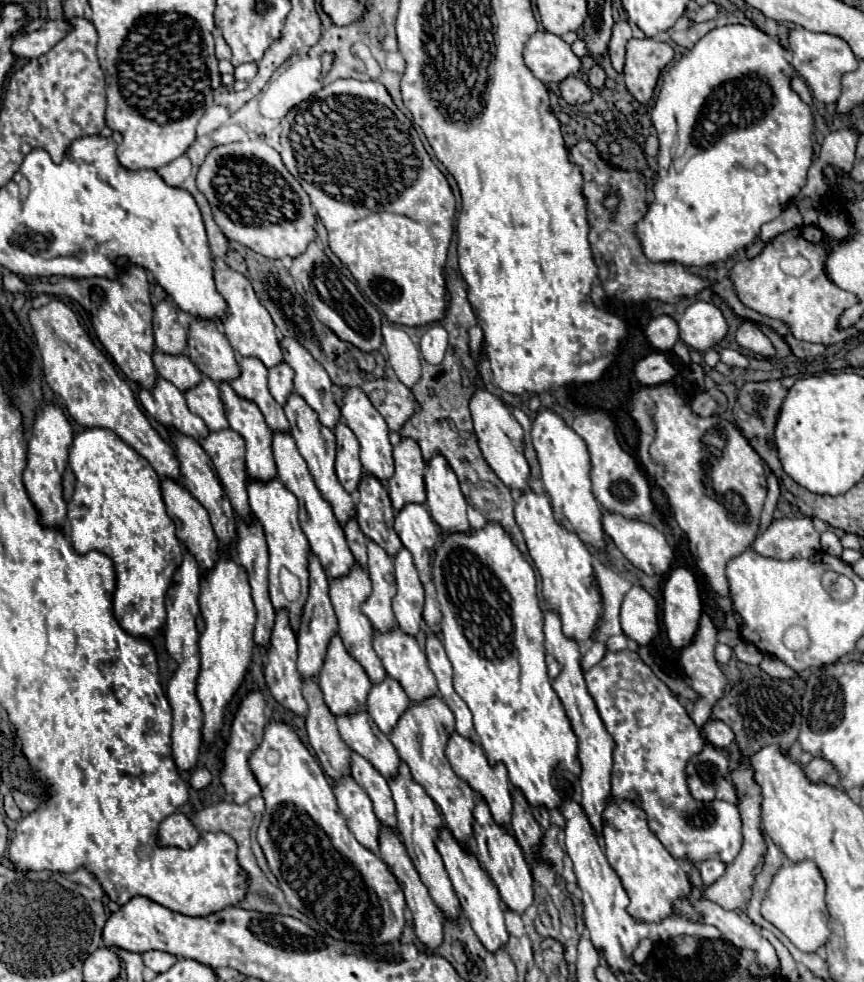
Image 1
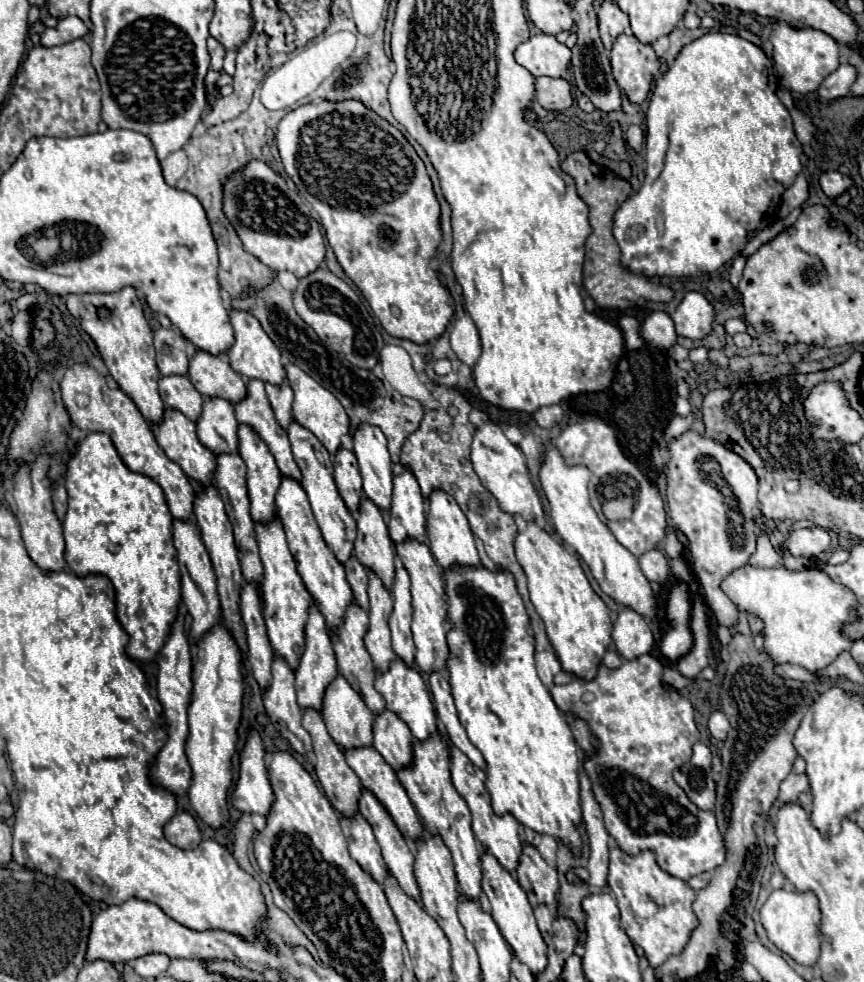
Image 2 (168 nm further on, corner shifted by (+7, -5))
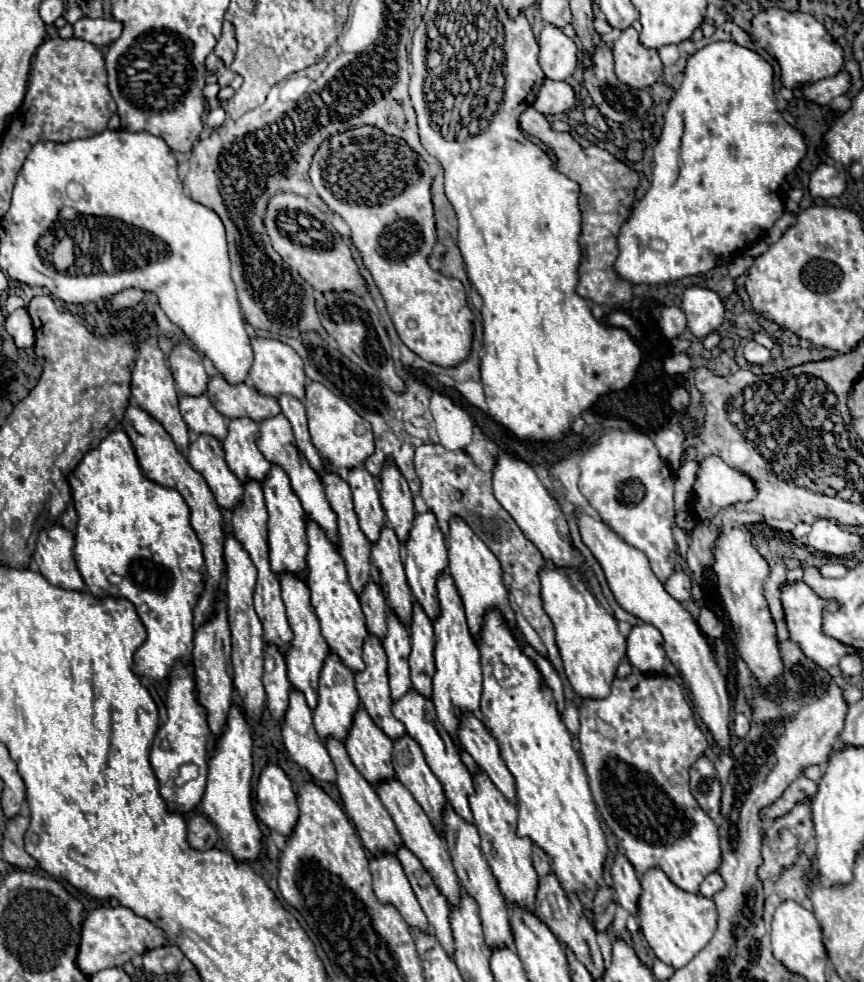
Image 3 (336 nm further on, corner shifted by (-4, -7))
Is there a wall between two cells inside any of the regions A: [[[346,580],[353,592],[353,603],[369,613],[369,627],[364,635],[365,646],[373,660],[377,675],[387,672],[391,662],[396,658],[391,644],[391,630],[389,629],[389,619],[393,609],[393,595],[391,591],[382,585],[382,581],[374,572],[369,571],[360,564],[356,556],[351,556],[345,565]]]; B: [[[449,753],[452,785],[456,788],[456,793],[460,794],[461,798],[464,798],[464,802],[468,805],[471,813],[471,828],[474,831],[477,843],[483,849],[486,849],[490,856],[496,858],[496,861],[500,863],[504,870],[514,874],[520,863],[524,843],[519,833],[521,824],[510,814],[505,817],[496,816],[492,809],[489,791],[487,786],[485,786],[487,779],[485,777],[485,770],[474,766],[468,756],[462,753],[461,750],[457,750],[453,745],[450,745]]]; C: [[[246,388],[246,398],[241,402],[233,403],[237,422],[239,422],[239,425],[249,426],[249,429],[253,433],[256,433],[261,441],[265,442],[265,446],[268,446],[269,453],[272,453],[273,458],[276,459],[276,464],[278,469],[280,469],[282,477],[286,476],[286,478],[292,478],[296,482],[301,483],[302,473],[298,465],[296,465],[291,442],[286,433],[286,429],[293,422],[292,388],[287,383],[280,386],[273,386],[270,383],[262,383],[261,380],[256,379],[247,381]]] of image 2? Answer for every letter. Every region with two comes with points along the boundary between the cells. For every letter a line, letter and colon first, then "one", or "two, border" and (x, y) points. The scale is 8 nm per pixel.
A: two, border (368, 570), (366, 572), (368, 574), (366, 593), (369, 612)
B: one
C: two, border (265, 383), (264, 390), (272, 413), (277, 423), (285, 431)

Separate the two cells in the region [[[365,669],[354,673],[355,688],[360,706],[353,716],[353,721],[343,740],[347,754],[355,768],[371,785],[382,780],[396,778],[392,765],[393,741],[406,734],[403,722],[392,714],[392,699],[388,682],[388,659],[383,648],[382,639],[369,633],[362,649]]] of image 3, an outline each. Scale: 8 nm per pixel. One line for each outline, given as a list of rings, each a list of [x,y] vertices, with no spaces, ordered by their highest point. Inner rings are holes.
[[[369,633],[364,640],[362,658],[363,663],[365,663],[365,669],[354,673],[355,688],[359,696],[360,705],[365,708],[373,722],[394,741],[399,736],[406,734],[406,728],[403,722],[397,720],[395,715],[392,714],[392,699],[388,682],[388,659],[387,653],[385,653],[383,648],[382,639],[375,636],[375,634]]]
[[[360,705],[343,740],[355,768],[371,785],[396,778],[392,765],[393,740]]]

